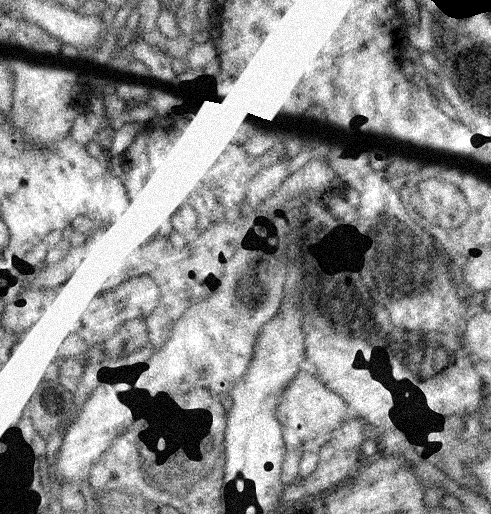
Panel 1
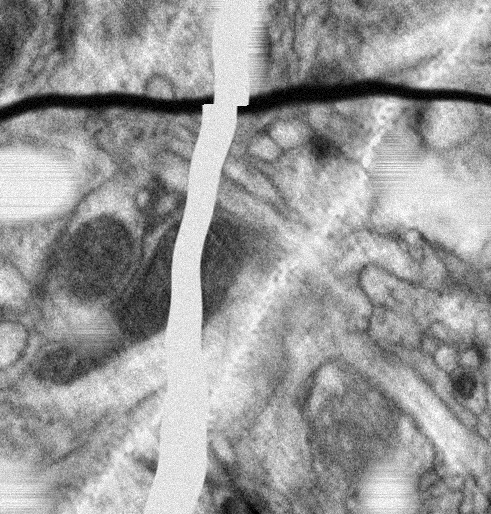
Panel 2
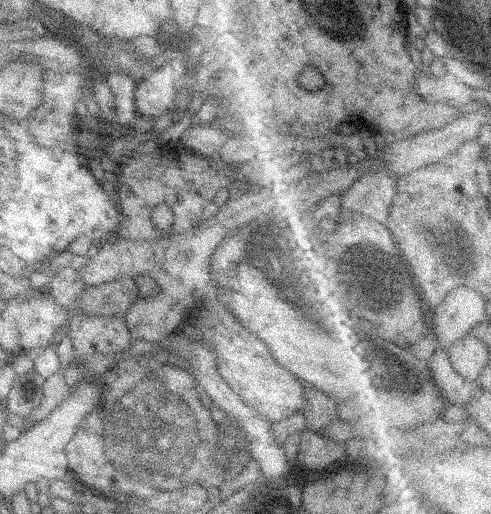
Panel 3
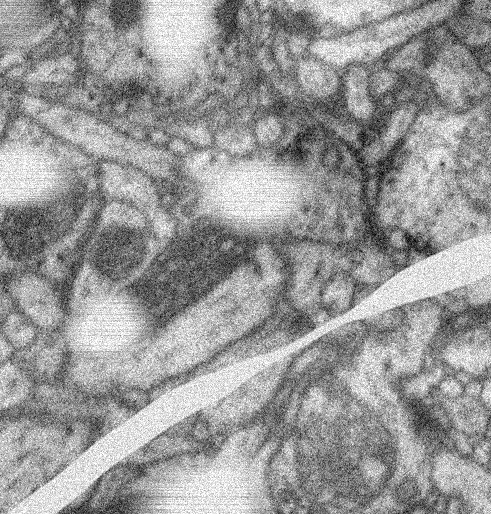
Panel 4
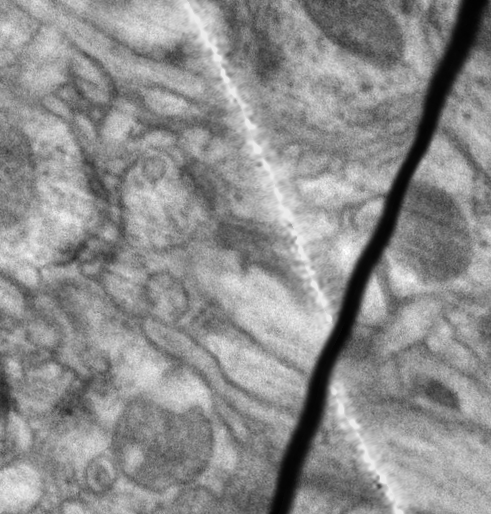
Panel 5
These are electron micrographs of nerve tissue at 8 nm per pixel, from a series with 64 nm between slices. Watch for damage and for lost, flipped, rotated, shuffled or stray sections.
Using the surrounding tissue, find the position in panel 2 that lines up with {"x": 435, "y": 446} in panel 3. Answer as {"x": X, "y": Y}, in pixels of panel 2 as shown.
{"x": 41, "y": 429}

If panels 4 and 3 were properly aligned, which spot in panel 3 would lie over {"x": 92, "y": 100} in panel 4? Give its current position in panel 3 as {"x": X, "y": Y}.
{"x": 394, "y": 124}

